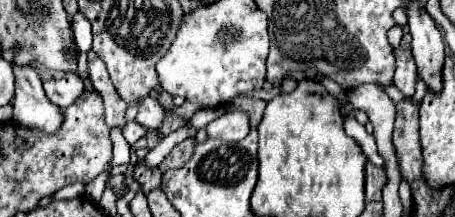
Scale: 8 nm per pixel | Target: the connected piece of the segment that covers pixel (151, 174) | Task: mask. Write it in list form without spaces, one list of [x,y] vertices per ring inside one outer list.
[[[140,159],[140,161],[136,163],[136,167],[134,167],[132,173],[136,173],[136,181],[140,183],[140,187],[142,187],[144,193],[150,193],[152,189],[160,187],[162,171],[160,171],[158,167],[152,167],[152,169],[150,169],[144,159]]]

